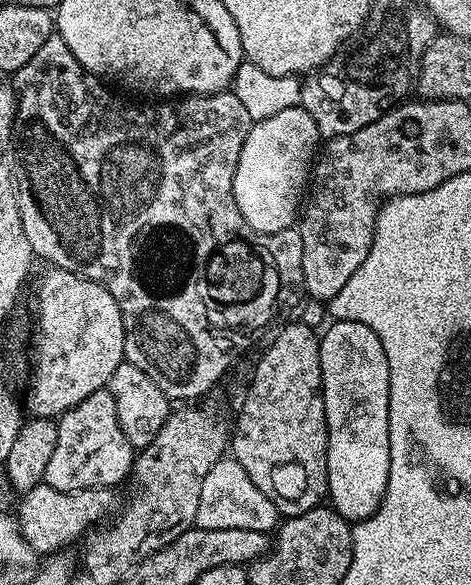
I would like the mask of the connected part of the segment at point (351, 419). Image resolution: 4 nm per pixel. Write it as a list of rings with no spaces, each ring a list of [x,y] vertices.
[[[338,319],[330,322],[325,335],[320,336],[321,348],[319,349],[319,361],[321,362],[321,392],[323,393],[323,405],[325,406],[325,428],[327,429],[327,492],[328,502],[334,511],[340,513],[343,518],[348,519],[350,524],[357,523],[361,519],[371,517],[379,509],[381,499],[385,496],[387,481],[391,473],[391,449],[389,448],[389,398],[391,397],[391,381],[387,369],[387,353],[383,353],[383,345],[379,341],[377,332],[367,329],[359,321],[343,321]]]

